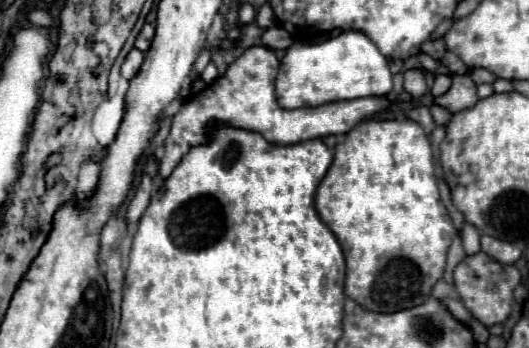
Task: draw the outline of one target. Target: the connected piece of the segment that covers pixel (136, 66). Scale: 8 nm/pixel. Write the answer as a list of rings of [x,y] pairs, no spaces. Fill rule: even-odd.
[[[131,49],[129,55],[127,55],[127,59],[125,59],[125,63],[123,63],[123,67],[121,67],[121,75],[125,79],[135,77],[135,73],[139,73],[143,61],[145,61],[145,55],[141,51],[137,51],[137,49]]]

